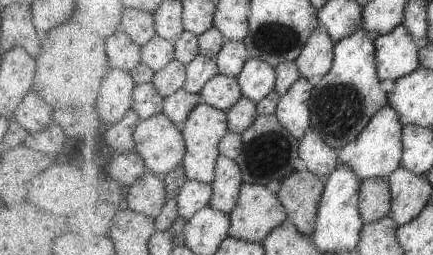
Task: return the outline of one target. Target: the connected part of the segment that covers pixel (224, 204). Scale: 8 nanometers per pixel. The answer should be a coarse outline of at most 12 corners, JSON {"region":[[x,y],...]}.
{"region":[[229,156],[216,163],[211,207],[230,214],[244,177]]}

